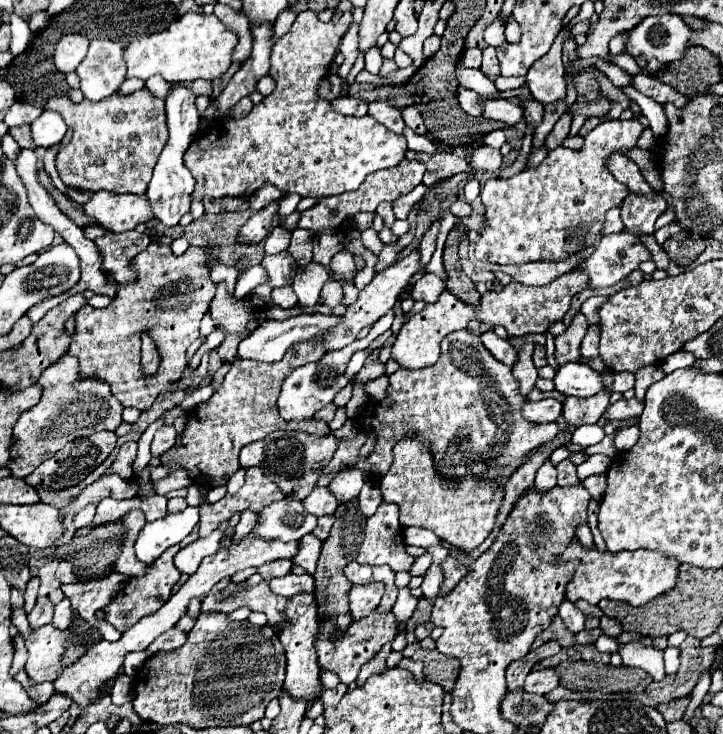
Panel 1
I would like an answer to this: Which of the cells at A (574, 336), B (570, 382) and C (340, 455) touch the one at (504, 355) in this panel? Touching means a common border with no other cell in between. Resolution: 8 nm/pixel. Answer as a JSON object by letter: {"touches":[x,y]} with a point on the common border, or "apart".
{"A":"apart","B":"apart","C":{"touches":[491,352]}}

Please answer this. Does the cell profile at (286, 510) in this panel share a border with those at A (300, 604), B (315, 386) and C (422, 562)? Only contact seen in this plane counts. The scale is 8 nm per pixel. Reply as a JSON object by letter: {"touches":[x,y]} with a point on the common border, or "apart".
{"A":"apart","B":"apart","C":"apart"}

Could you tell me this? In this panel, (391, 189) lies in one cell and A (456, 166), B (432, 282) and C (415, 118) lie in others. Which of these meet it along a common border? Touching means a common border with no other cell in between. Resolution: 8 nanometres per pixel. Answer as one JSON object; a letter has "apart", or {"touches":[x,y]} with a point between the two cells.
{"A":{"touches":[424,168]},"B":"apart","C":"apart"}

